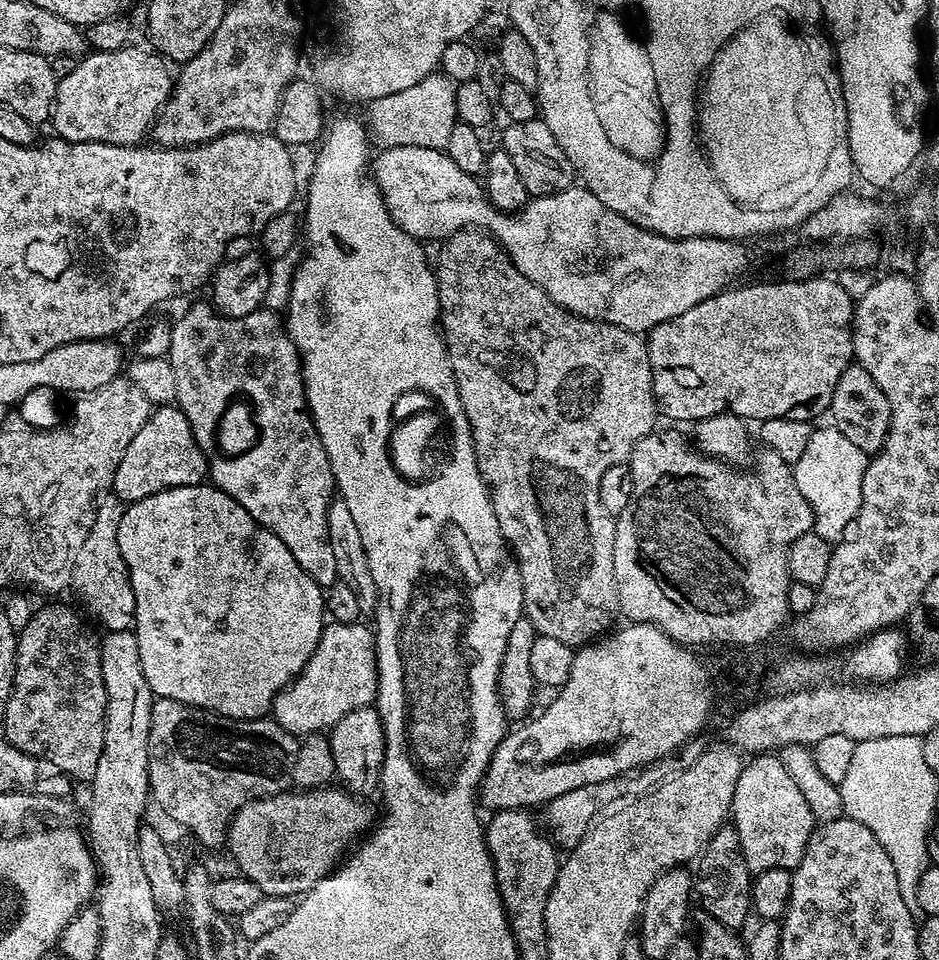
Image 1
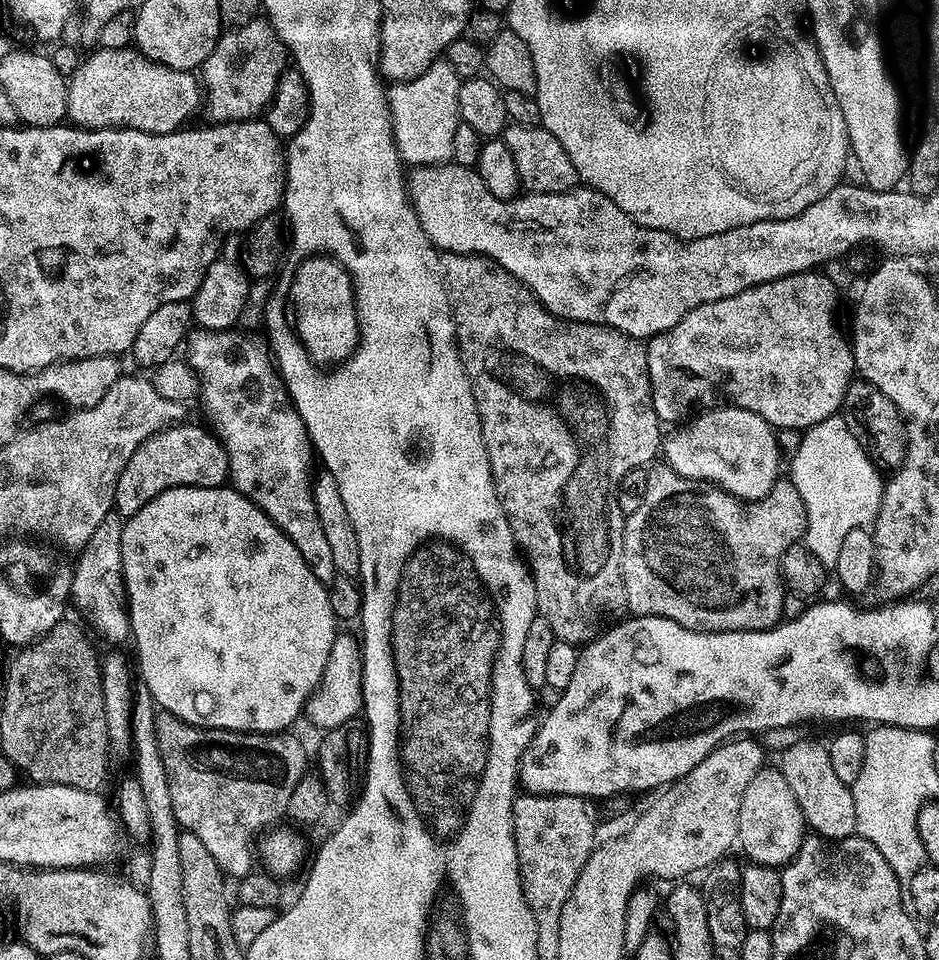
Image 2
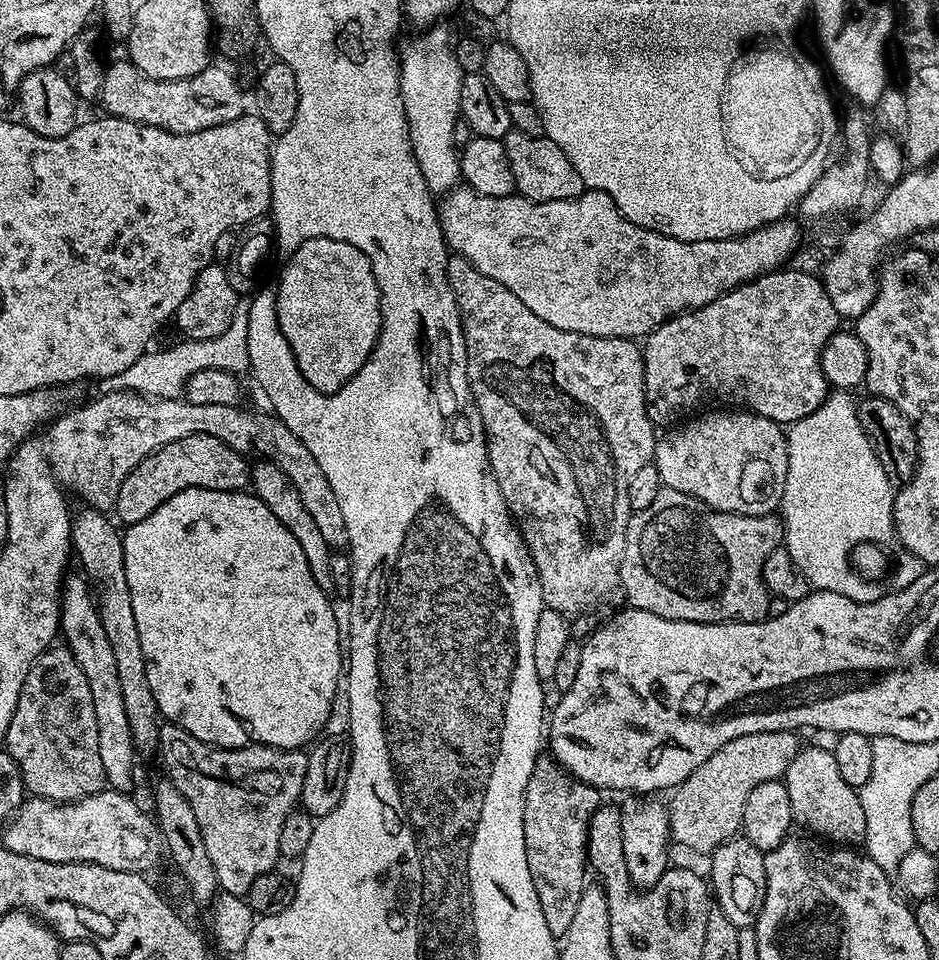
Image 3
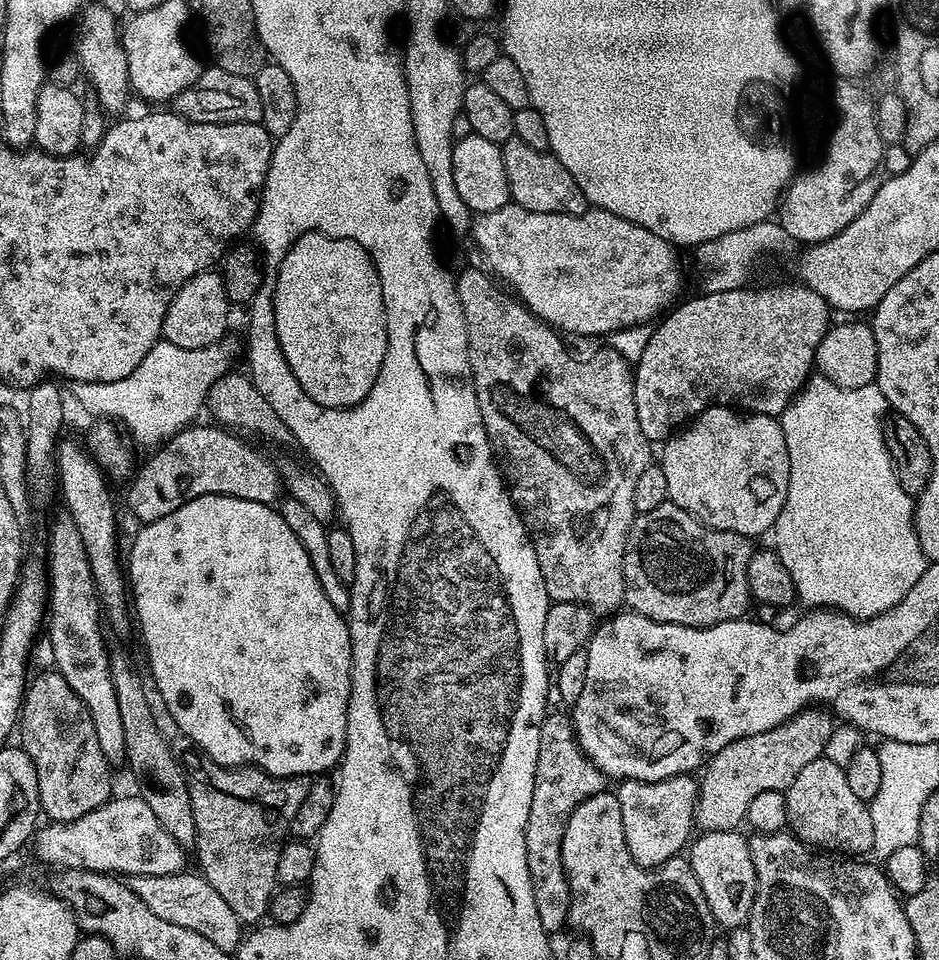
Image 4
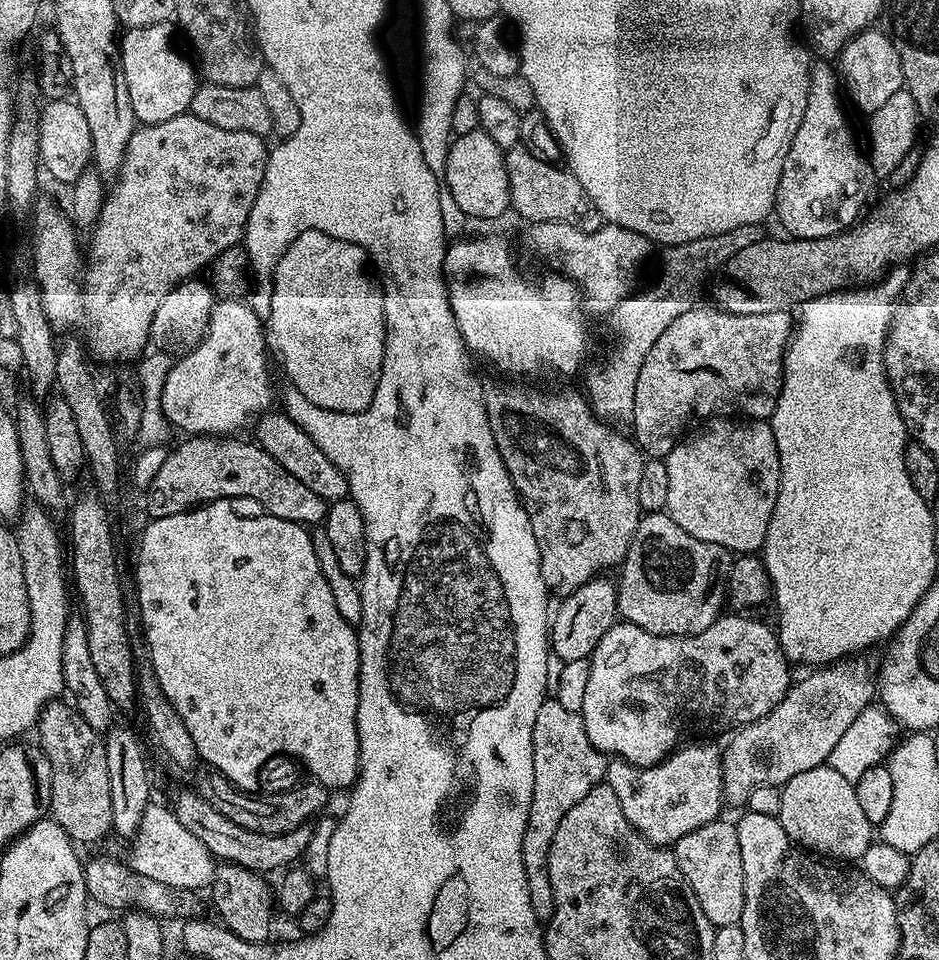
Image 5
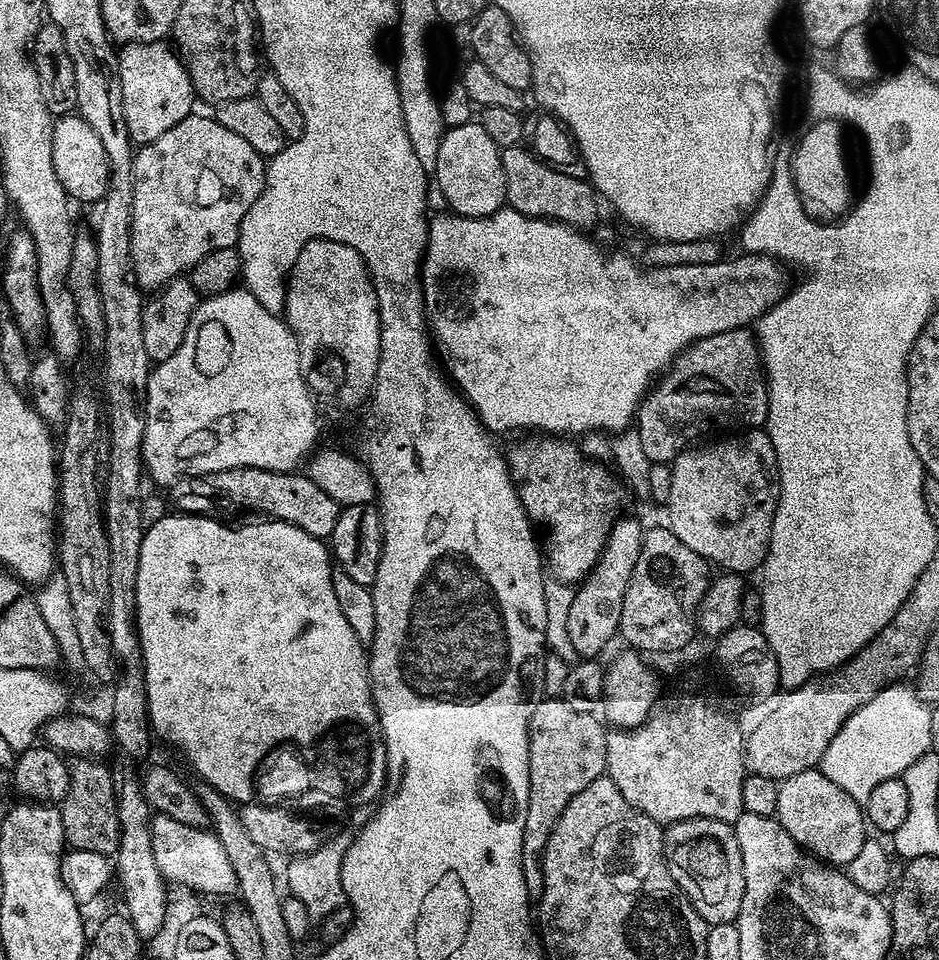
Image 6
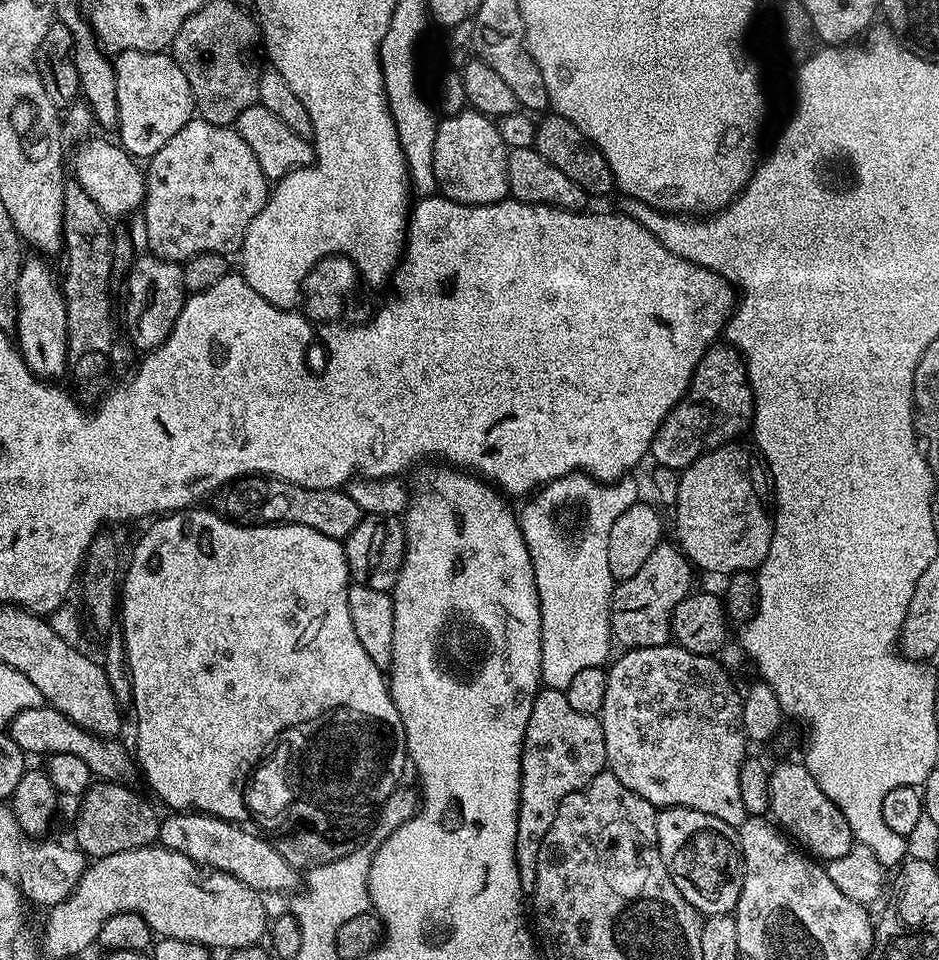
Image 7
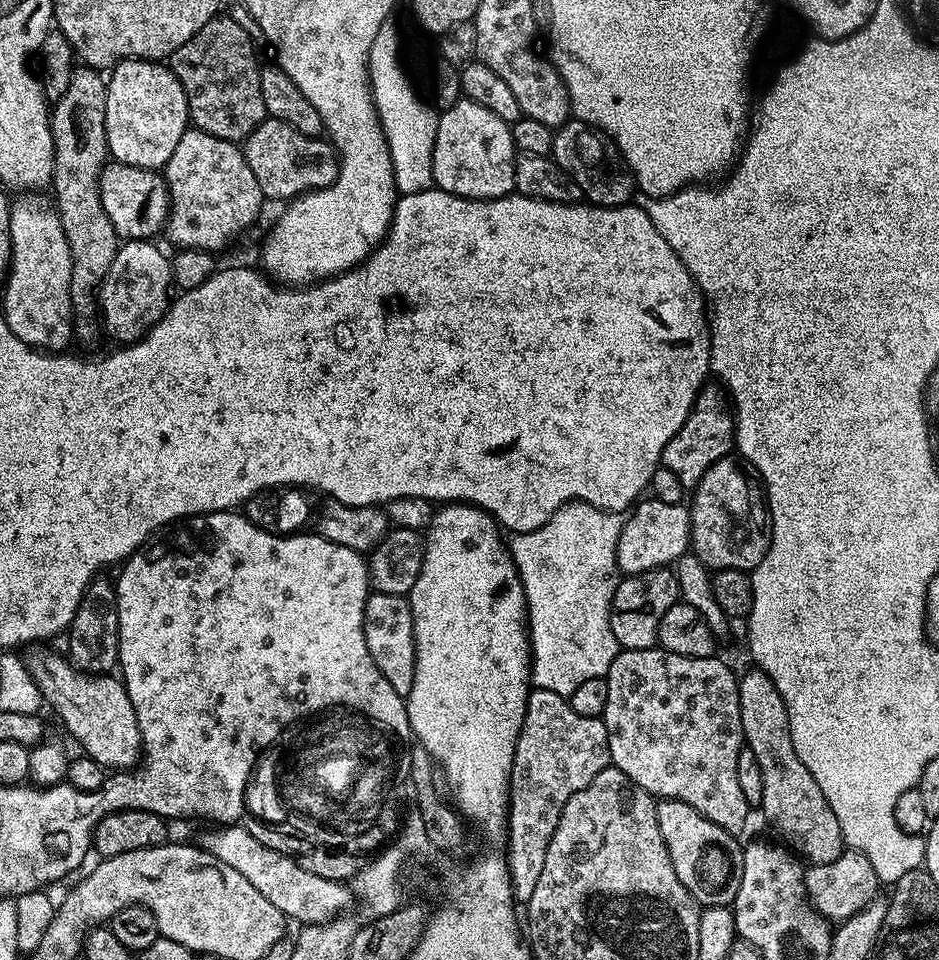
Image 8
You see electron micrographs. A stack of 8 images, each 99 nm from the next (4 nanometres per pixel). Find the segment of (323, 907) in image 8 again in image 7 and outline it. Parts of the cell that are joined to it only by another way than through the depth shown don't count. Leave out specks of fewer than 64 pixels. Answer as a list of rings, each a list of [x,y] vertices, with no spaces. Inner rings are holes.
[[[188,810],[183,814],[165,815],[160,822],[158,840],[163,847],[186,854],[205,869],[230,874],[261,894],[291,893],[296,888],[296,872],[290,861],[276,849],[275,843],[267,844],[262,837],[255,836],[254,833],[239,828],[240,826],[230,820],[219,820],[217,816],[206,816]]]

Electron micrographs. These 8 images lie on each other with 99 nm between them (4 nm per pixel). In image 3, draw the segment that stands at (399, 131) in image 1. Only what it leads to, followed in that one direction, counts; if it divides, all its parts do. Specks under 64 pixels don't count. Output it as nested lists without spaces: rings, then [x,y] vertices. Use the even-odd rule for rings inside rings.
[[[436,26],[420,34],[417,40],[403,45],[400,56],[400,89],[402,90],[402,106],[406,110],[406,122],[410,130],[410,142],[414,150],[414,158],[422,170],[422,178],[426,178],[428,191],[433,194],[447,194],[461,183],[460,152],[454,142],[454,126],[460,118],[460,91],[465,73],[458,66],[455,47],[448,44],[448,36],[443,27]]]

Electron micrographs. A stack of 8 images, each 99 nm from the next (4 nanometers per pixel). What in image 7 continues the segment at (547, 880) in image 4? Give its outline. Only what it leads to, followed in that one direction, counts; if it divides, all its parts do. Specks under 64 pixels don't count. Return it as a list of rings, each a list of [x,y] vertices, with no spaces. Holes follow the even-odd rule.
[[[541,687],[534,698],[530,718],[524,727],[524,745],[520,755],[520,805],[516,831],[516,865],[522,890],[531,894],[536,888],[538,850],[544,835],[554,823],[554,814],[566,794],[582,790],[598,773],[605,771],[606,738],[599,715],[578,714],[570,706],[567,691]]]

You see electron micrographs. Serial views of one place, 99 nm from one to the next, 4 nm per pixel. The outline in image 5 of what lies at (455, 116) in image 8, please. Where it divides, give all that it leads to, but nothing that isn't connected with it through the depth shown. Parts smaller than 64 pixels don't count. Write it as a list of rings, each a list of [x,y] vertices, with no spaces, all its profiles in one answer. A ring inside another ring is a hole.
[[[479,130],[453,139],[444,163],[442,184],[450,190],[465,218],[472,219],[473,216],[476,220],[496,220],[504,211],[507,213],[511,209],[510,182],[504,154],[505,149],[499,148],[494,138]]]

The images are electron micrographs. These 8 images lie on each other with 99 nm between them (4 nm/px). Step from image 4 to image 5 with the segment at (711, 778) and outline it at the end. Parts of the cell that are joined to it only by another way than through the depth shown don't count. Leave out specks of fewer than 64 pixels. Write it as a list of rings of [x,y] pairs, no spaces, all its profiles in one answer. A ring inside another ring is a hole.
[[[860,656],[841,658],[809,671],[809,676],[789,687],[784,700],[770,714],[733,731],[732,741],[722,748],[724,798],[729,805],[743,805],[758,786],[780,788],[806,770],[827,765],[842,734],[850,730],[862,710],[869,708],[878,692],[877,669]]]

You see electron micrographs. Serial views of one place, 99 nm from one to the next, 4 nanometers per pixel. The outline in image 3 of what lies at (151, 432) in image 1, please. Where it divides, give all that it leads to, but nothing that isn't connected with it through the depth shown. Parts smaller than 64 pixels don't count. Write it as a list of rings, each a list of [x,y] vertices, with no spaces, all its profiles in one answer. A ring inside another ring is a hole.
[[[206,434],[178,438],[151,452],[145,460],[138,462],[134,470],[130,470],[126,482],[122,482],[122,490],[118,490],[115,519],[124,526],[142,522],[142,518],[146,518],[146,514],[154,514],[166,498],[174,498],[174,494],[191,488],[245,491],[250,484],[250,464],[244,460],[247,460],[245,453],[226,446],[226,442],[218,442],[218,438],[210,438]]]

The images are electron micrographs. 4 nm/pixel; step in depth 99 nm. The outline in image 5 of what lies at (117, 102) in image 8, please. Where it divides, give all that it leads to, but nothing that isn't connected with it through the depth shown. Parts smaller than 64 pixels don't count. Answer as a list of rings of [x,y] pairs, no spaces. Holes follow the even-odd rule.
[[[171,23],[129,28],[119,37],[120,69],[126,80],[126,94],[130,96],[130,106],[137,121],[141,125],[170,122],[170,118],[185,115],[192,107],[192,99],[198,87],[198,72],[191,59],[184,60],[184,56],[172,45]]]

